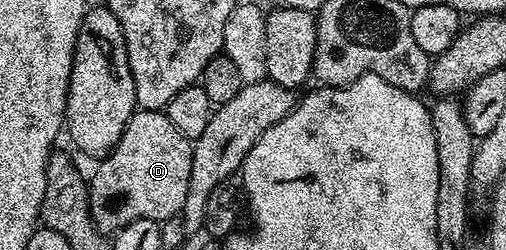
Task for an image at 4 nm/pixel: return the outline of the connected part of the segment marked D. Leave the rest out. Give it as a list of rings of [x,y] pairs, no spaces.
[[[167,111],[133,112],[130,122],[126,122],[126,130],[122,130],[122,138],[118,138],[112,151],[97,163],[100,165],[97,166],[96,173],[88,180],[90,214],[98,231],[114,234],[122,230],[122,226],[130,226],[130,222],[139,220],[163,222],[172,216],[181,215],[186,202],[186,190],[190,190],[192,145],[193,141],[186,139],[174,127],[174,122],[170,122]]]

